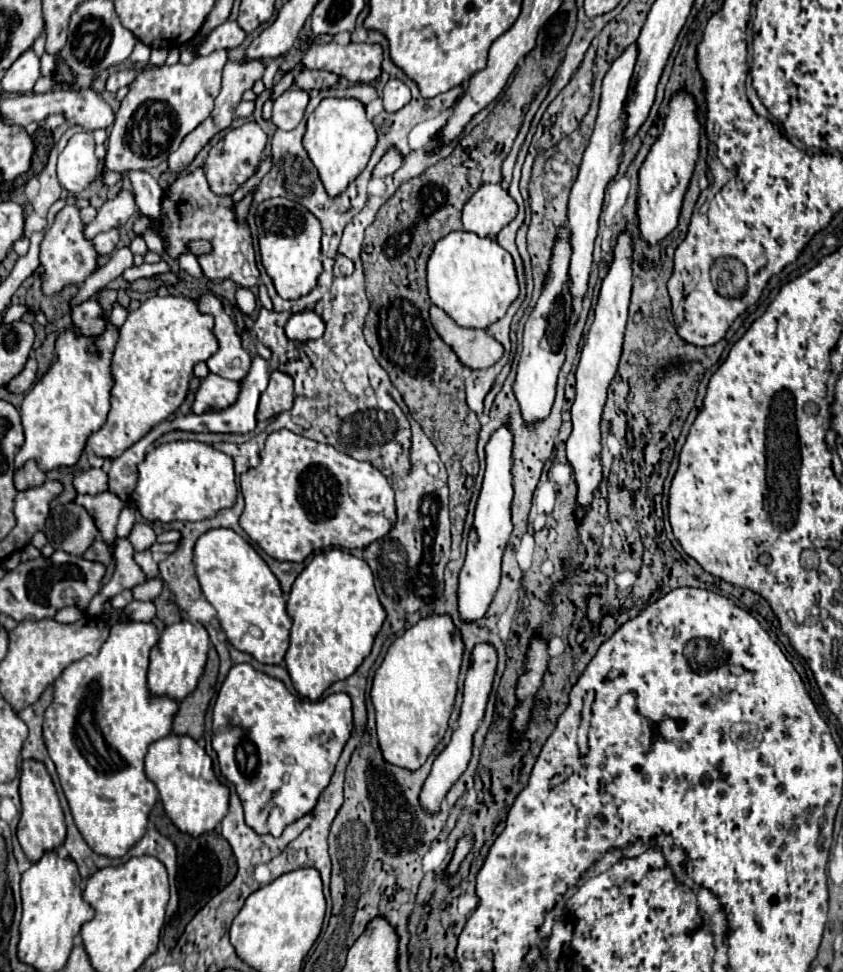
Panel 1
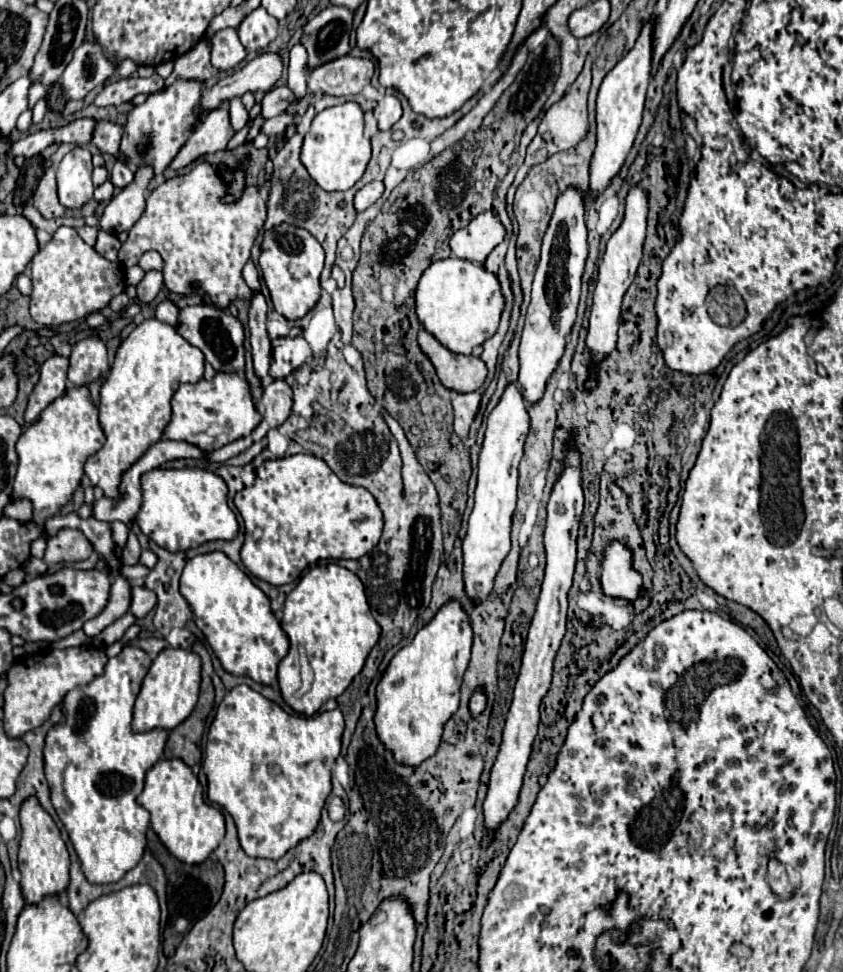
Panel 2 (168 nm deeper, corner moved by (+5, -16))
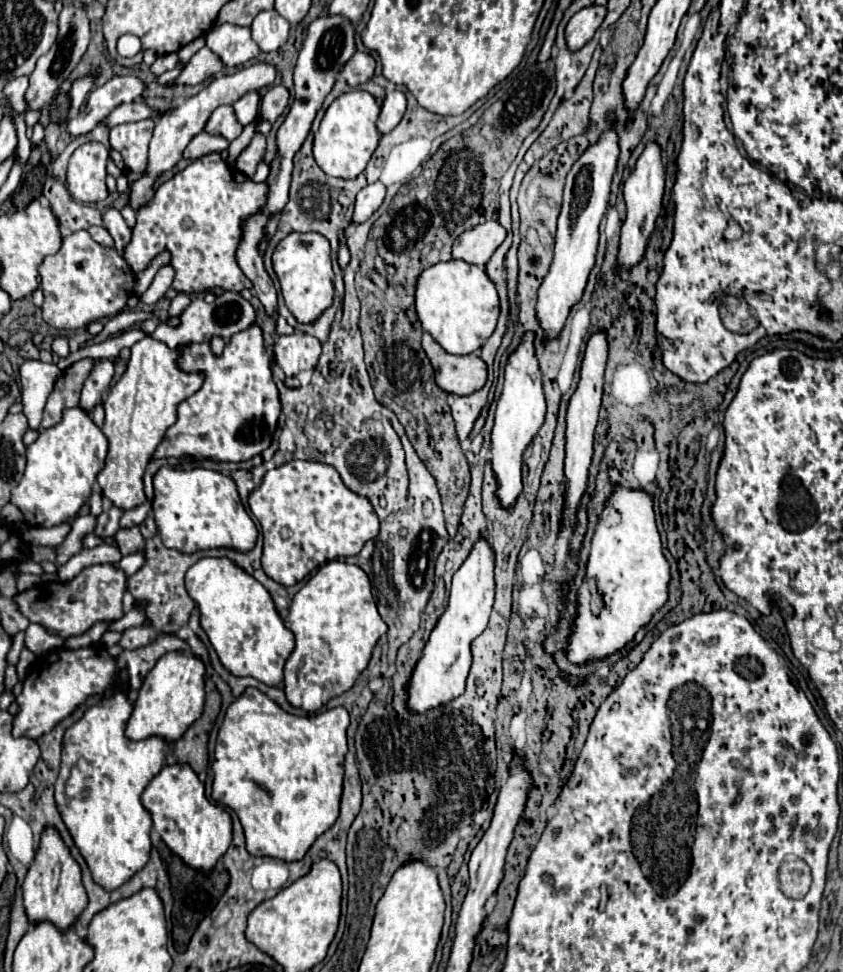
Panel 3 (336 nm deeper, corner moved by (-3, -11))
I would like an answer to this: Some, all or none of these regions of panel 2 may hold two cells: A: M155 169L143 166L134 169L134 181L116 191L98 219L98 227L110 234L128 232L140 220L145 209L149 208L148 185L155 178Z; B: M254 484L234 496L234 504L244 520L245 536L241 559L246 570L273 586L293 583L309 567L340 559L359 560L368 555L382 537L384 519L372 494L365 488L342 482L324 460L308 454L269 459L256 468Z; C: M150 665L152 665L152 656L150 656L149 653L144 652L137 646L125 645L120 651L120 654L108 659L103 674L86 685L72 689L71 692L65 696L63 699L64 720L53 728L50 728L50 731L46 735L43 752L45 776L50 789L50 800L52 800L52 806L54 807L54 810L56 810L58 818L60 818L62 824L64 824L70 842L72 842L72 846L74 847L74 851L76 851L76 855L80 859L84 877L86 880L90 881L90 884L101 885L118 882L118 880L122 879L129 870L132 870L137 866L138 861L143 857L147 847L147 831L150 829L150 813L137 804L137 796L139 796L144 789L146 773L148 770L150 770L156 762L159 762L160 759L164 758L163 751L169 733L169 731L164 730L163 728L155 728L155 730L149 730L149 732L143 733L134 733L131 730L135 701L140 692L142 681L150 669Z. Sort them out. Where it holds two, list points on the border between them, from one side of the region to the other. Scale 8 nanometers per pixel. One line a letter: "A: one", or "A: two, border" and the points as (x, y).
A: one
B: one
C: one

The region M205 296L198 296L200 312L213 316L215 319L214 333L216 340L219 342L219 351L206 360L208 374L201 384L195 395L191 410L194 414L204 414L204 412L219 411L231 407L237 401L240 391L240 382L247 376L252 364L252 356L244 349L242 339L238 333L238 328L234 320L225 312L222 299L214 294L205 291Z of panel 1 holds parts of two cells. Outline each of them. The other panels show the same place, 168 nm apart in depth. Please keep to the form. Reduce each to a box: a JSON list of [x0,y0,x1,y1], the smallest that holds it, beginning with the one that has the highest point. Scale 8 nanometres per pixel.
[[198,292,252,383],[191,374,240,414]]

